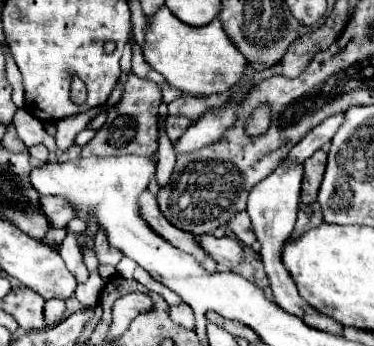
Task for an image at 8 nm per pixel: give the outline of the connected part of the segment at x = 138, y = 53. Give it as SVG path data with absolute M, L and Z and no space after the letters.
M136 44L136 46L132 46L132 72L136 74L136 76L140 76L140 78L148 78L148 80L152 80L152 82L156 82L156 84L168 84L166 82L166 78L162 76L162 74L158 74L158 72L154 72L150 66L148 66L148 62L144 60L144 54L142 54L142 48Z

